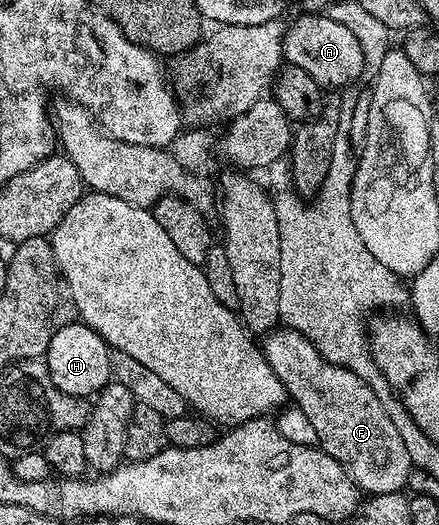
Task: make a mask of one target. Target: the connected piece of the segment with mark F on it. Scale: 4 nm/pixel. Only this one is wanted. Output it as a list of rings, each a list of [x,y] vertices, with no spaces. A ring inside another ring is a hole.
[[[280,326],[267,333],[262,340],[262,351],[291,403],[310,418],[318,434],[319,448],[348,471],[361,493],[381,496],[407,489],[414,467],[405,443],[382,410],[377,395],[358,374],[322,358],[319,347],[293,328]]]

